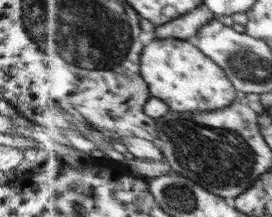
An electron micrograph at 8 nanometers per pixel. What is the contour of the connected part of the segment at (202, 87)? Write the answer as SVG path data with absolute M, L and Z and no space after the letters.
M156 38L146 46L141 58L142 78L150 82L152 94L162 98L174 112L218 110L230 106L236 100L237 88L226 72L200 48L186 40Z

